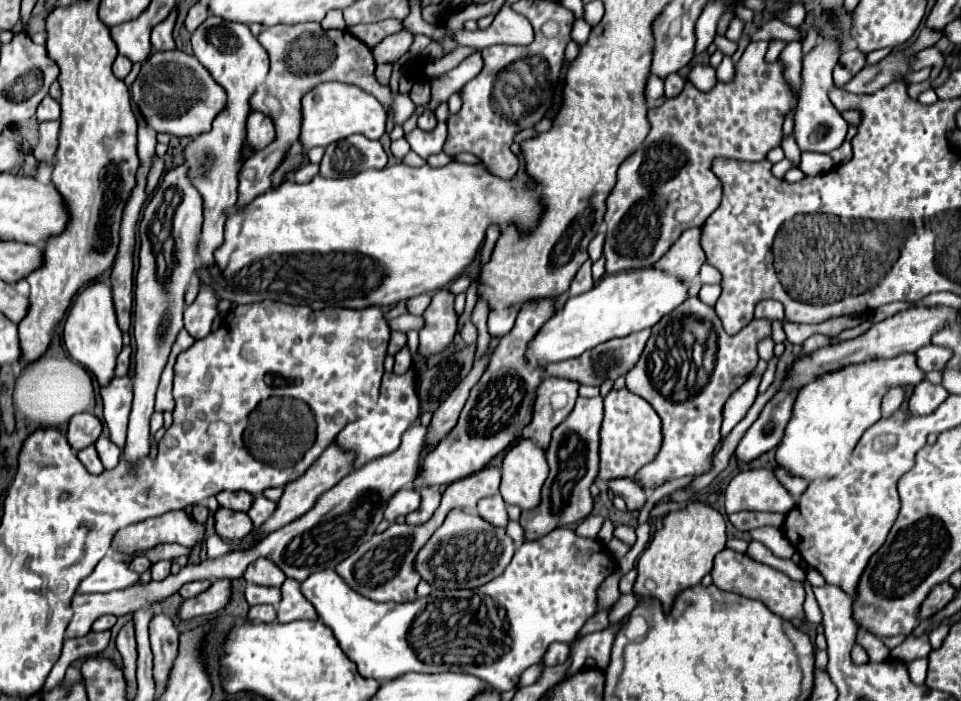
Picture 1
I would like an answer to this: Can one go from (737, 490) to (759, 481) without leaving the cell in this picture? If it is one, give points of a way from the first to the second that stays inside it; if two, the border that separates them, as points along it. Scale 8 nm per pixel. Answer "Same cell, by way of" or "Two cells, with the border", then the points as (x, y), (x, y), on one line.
Same cell, by way of (748, 486)

